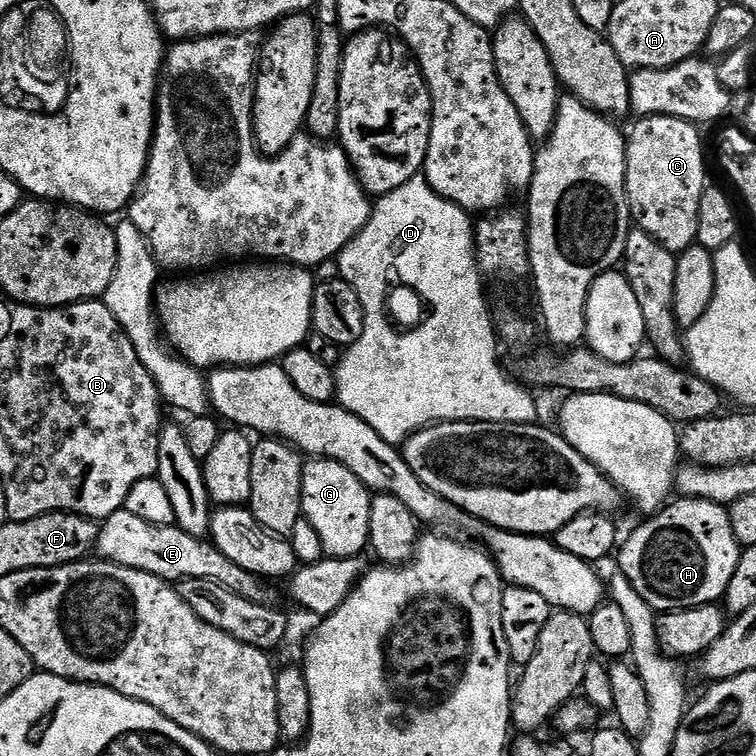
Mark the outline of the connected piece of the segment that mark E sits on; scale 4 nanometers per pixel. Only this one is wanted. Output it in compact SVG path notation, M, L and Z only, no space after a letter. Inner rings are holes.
M121 510L110 514L100 524L95 551L99 559L109 560L111 564L130 566L169 582L202 578L218 582L218 586L226 586L226 590L234 590L234 594L242 594L242 598L250 598L250 602L270 605L277 603L276 592L272 589L275 587L264 577L242 570L242 566L230 562L230 558L226 558L226 554L222 554L222 550L218 550L211 539L191 536L176 524L154 526L154 522L145 522L143 518Z

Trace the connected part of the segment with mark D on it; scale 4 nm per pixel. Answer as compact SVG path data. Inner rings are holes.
M423 175L410 178L410 182L373 203L366 226L340 252L338 263L339 279L354 286L366 314L362 338L346 349L334 369L336 400L341 408L358 414L386 442L397 446L418 429L443 420L537 423L535 395L523 383L511 384L496 357L498 337L484 297L485 281L476 263L473 217L439 196Z

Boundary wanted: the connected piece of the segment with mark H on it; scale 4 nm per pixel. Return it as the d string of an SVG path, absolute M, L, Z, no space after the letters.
M676 498L645 520L648 521L638 525L629 534L625 544L623 541L619 545L619 571L634 586L634 590L642 594L642 598L651 606L653 612L677 612L683 608L723 601L724 591L730 586L730 578L734 578L734 570L738 566L742 551L741 544L734 538L727 507L709 500Z

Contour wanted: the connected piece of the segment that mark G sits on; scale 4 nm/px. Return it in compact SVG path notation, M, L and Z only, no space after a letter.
M312 458L305 463L302 478L302 513L303 519L318 530L318 538L322 538L325 557L341 560L351 556L359 556L369 547L370 510L372 496L368 488L346 466L333 460Z

